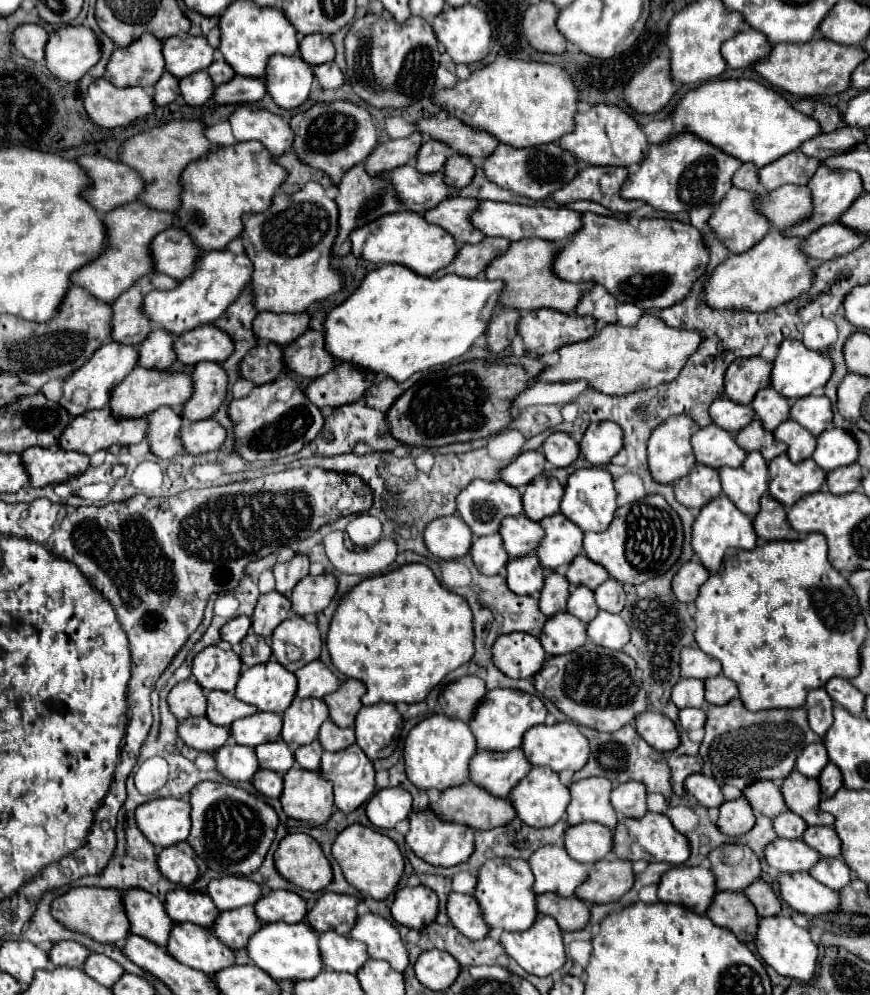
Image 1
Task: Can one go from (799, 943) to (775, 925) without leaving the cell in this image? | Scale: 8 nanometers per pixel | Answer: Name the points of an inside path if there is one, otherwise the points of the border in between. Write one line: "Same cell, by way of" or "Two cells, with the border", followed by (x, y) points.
Same cell, by way of (774, 938)

